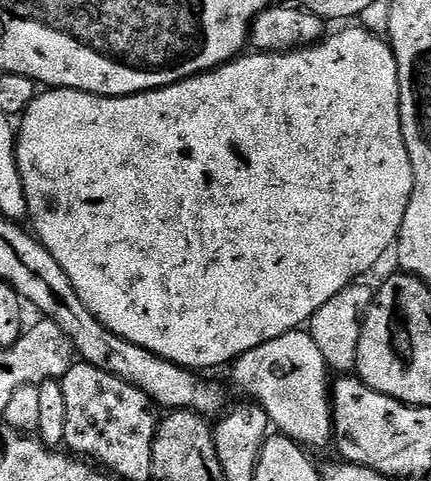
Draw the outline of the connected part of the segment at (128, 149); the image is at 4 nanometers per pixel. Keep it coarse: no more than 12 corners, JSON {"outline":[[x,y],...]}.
{"outline":[[348,25],[16,164],[82,305],[227,368],[393,250],[398,61]]}

